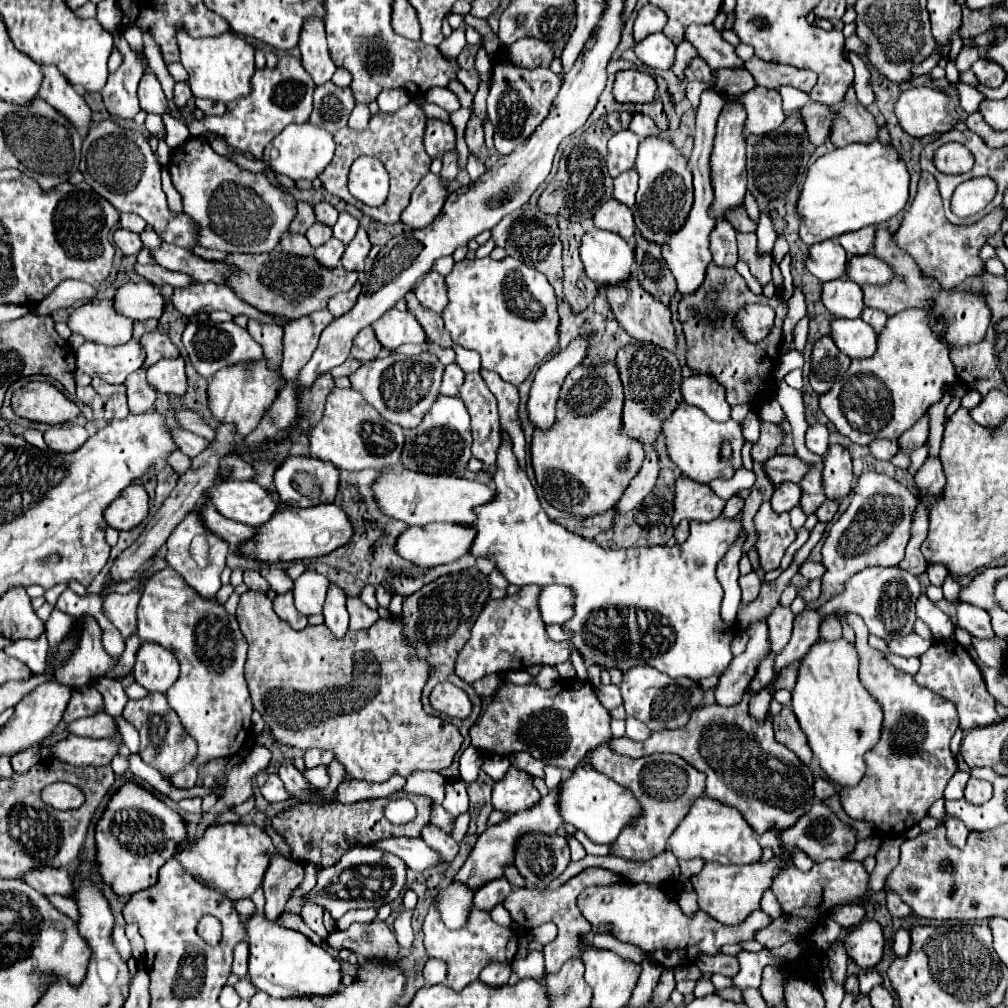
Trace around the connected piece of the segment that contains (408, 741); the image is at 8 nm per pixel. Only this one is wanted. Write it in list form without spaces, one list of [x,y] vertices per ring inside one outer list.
[[[250,589],[240,595],[236,619],[250,645],[246,681],[252,705],[278,743],[298,749],[330,749],[344,763],[348,777],[376,783],[386,781],[394,773],[408,775],[418,769],[440,771],[450,767],[462,745],[462,735],[452,723],[424,713],[420,695],[430,667],[404,643],[402,621],[398,617],[378,619],[368,631],[348,631],[344,639],[336,639],[324,625],[308,625],[302,631],[294,631],[274,613],[266,593]]]

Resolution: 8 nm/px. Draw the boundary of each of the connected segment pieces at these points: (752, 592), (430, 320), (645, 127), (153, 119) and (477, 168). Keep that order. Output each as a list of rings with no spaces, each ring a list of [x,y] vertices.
[[[754,571],[740,577],[740,589],[742,589],[742,603],[750,603],[752,599],[756,599],[760,591],[760,577]]]
[[[408,293],[406,295],[406,301],[408,301],[408,311],[418,319],[418,323],[424,327],[426,335],[430,341],[438,343],[442,349],[448,349],[452,347],[452,339],[448,335],[448,331],[444,329],[444,323],[442,323],[442,317],[434,311],[428,311],[426,307],[420,305],[420,301],[414,297],[414,293]]]
[[[634,113],[630,129],[638,137],[660,137],[662,135],[662,131],[656,127],[656,123],[650,117],[648,115],[640,115],[640,113]]]
[[[148,115],[144,127],[146,127],[152,135],[156,135],[158,141],[164,141],[164,139],[166,139],[166,127],[164,127],[164,123],[162,123],[162,117],[158,117],[158,115]]]
[[[469,153],[466,170],[470,176],[470,179],[472,181],[476,181],[486,171],[486,167],[483,163],[480,163],[477,160],[477,157],[474,154]]]

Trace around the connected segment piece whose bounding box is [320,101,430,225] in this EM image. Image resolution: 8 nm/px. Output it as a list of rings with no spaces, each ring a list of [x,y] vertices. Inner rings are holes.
[[[410,101],[408,105],[404,105],[394,115],[384,115],[384,113],[372,115],[370,125],[368,125],[366,131],[358,133],[358,131],[352,131],[348,127],[344,127],[344,131],[338,131],[334,135],[334,139],[336,139],[336,155],[334,155],[330,167],[324,169],[322,175],[320,175],[320,181],[324,183],[324,189],[328,193],[340,197],[342,201],[358,207],[364,215],[372,217],[378,223],[386,223],[386,225],[398,223],[400,213],[408,205],[414,187],[430,171],[430,157],[428,157],[428,153],[424,153],[424,133],[426,133],[426,113],[416,101]],[[360,155],[370,155],[370,157],[380,159],[384,163],[386,171],[390,173],[390,195],[388,195],[386,203],[380,205],[380,207],[364,207],[364,203],[358,203],[350,195],[350,191],[346,187],[348,167]]]

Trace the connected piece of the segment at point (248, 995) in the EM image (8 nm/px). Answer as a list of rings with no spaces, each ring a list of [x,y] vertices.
[[[240,979],[236,985],[234,985],[236,993],[242,997],[242,999],[252,999],[252,995],[256,993],[256,989],[250,985],[250,979]]]

